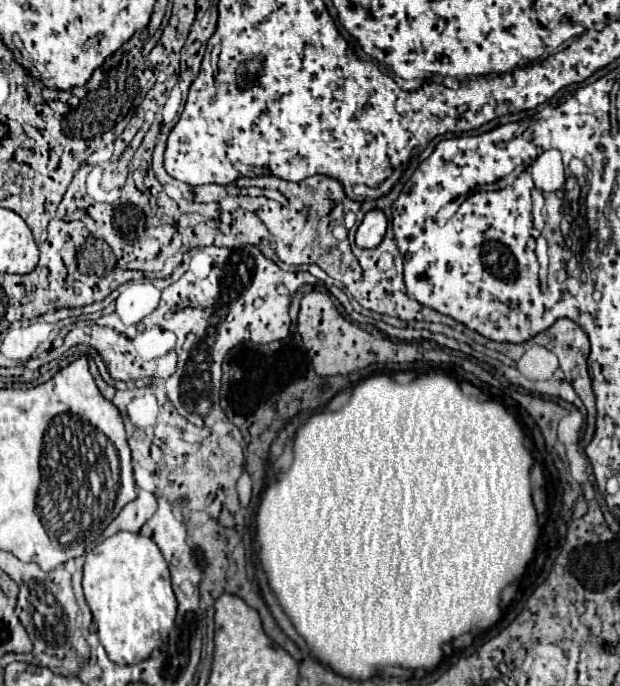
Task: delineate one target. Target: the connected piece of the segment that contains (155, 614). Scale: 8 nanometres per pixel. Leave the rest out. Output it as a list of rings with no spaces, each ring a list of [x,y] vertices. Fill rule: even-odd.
[[[120,531],[96,545],[86,555],[82,585],[98,627],[98,639],[118,665],[136,665],[148,659],[174,627],[178,603],[170,585],[170,571],[150,537]]]

